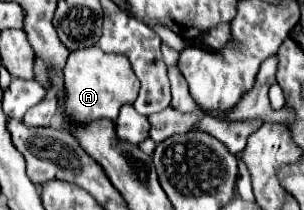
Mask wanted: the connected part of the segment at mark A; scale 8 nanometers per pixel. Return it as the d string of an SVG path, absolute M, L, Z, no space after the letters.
M99 47L73 51L63 69L63 115L69 125L87 125L97 119L115 121L123 105L131 105L137 99L139 83L133 75L131 63L115 53L105 53Z

